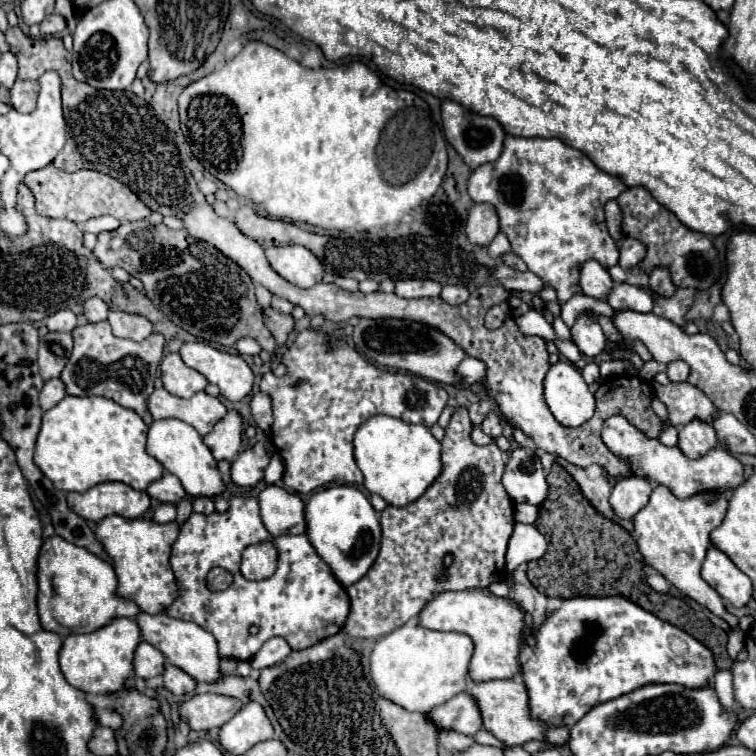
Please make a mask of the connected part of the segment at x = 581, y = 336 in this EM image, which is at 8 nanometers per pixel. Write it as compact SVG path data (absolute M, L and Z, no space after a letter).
M585 313L579 315L579 319L571 327L571 339L577 345L577 349L587 357L599 355L605 347L603 329L591 315L585 315Z

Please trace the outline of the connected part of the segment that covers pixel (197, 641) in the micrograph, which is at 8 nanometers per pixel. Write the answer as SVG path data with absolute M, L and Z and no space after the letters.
M139 613L137 623L141 627L143 639L147 643L153 643L167 659L171 665L185 669L185 673L189 673L195 681L203 681L203 683L215 683L221 679L221 671L219 671L219 653L217 653L217 639L213 637L213 633L201 629L195 623L187 623L187 621L177 621L165 613L159 615L149 615L149 613Z

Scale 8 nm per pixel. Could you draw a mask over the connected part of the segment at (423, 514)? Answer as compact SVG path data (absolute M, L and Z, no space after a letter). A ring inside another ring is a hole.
M457 407L441 441L443 473L439 479L411 505L391 507L387 505L381 513L381 542L379 557L363 579L347 587L351 599L351 613L343 631L357 639L377 639L393 629L405 625L411 617L417 617L423 607L443 591L463 591L471 587L489 587L493 581L507 579L505 571L505 549L513 533L513 507L515 503L501 485L501 475L507 463L507 453L497 445L477 447L471 437L471 419L467 407ZM453 553L451 567L443 565L443 555Z

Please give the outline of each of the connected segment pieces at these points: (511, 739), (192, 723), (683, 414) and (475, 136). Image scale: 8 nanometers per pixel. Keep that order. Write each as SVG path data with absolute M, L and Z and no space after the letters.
M507 679L507 681L475 683L469 689L469 693L479 703L485 729L491 731L505 745L525 745L529 741L543 741L545 739L549 725L541 725L541 721L533 721L533 717L529 717L529 695L525 693L523 681Z
M205 693L205 695L193 695L187 699L179 713L187 719L189 727L195 731L209 731L213 727L225 725L231 717L235 717L243 709L243 701L235 697Z
M653 383L653 389L657 399L667 405L669 421L675 427L687 425L693 419L711 423L711 419L717 417L717 409L709 397L705 397L705 393L701 393L701 389L691 383L669 383L665 387Z
M445 101L441 105L441 117L443 117L443 131L445 131L447 141L453 145L453 149L463 157L463 161L471 169L475 169L483 163L495 161L501 155L505 131L493 117L481 117L473 111L467 111L465 107L461 107L455 101Z

